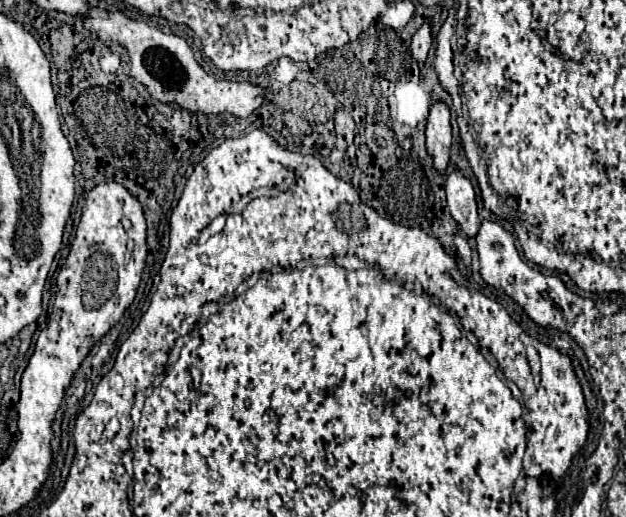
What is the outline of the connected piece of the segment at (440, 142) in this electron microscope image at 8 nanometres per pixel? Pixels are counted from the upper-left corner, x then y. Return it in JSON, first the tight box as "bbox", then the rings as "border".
{"bbox":[427,103,451,173],"border":[[[435,103],[429,111],[427,119],[427,153],[433,157],[433,167],[439,173],[445,173],[449,165],[449,149],[451,149],[451,125],[449,125],[449,109],[443,103]]]}

